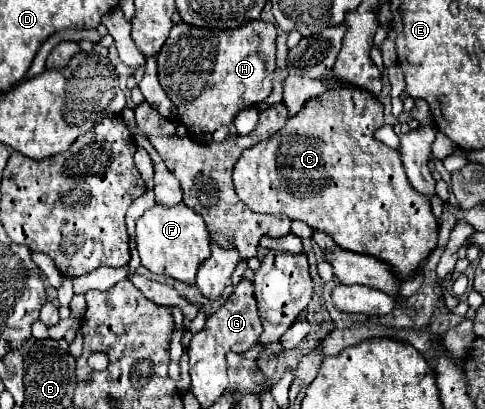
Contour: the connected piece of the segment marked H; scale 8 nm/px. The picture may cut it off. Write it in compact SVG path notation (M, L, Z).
M250 20L246 22L242 28L236 28L236 30L210 30L208 34L204 34L204 28L194 28L190 24L174 24L172 30L170 30L170 36L166 40L166 44L162 46L162 52L158 52L158 76L160 76L160 84L162 88L166 90L166 94L170 96L170 100L176 104L176 110L178 110L178 120L182 124L186 124L188 128L192 128L192 132L214 132L218 126L222 124L230 124L234 120L234 116L244 108L244 106L250 106L250 104L260 104L262 100L266 100L266 96L272 92L272 72L274 72L274 40L276 40L276 28L274 24L270 22L264 22L264 20Z

